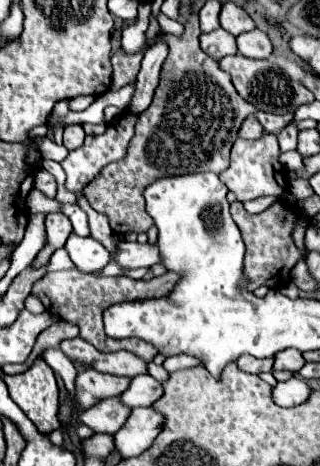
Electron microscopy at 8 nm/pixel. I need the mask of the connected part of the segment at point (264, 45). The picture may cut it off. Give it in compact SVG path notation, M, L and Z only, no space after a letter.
M253 29L253 31L247 31L247 33L241 33L237 37L237 51L245 57L253 57L253 59L267 59L271 55L271 41L269 37L259 31L259 29Z

